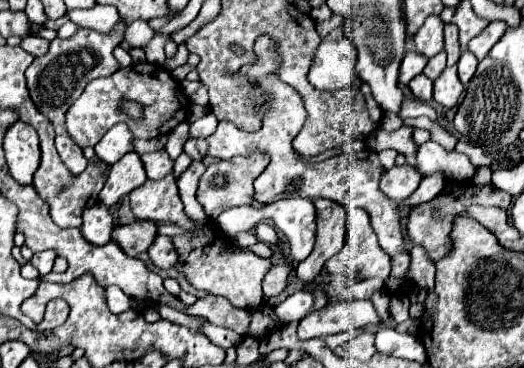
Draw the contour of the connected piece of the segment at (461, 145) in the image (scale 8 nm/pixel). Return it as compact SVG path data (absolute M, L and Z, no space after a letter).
M457 142L455 150L467 154L473 166L489 166L489 164L495 162L495 160L489 156L489 152L487 152L485 148L481 148L481 146L473 146L473 144L467 144L467 142Z

